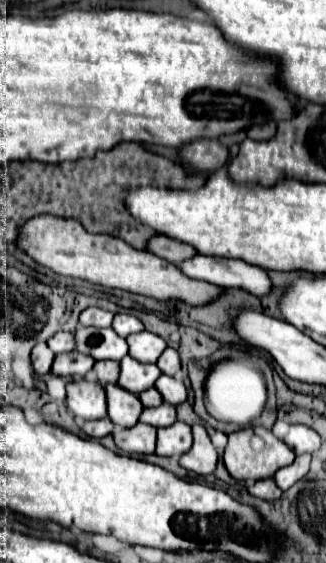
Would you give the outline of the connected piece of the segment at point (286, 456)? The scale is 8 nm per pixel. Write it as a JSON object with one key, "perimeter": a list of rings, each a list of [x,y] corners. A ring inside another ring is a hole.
{"perimeter":[[[247,427],[231,433],[223,453],[223,461],[229,475],[239,481],[269,479],[277,469],[291,465],[293,459],[295,453],[269,429],[263,427]],[[253,435],[259,435],[265,441],[265,449],[261,453],[253,453],[249,447],[249,439]]]}

